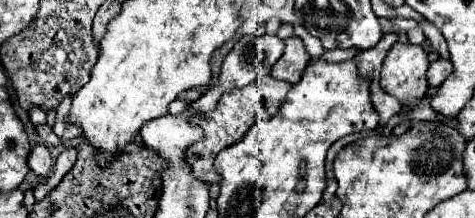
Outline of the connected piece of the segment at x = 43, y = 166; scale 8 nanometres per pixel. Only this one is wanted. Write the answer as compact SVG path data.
M37 144L29 154L29 168L37 176L47 176L51 172L51 152L45 144Z

